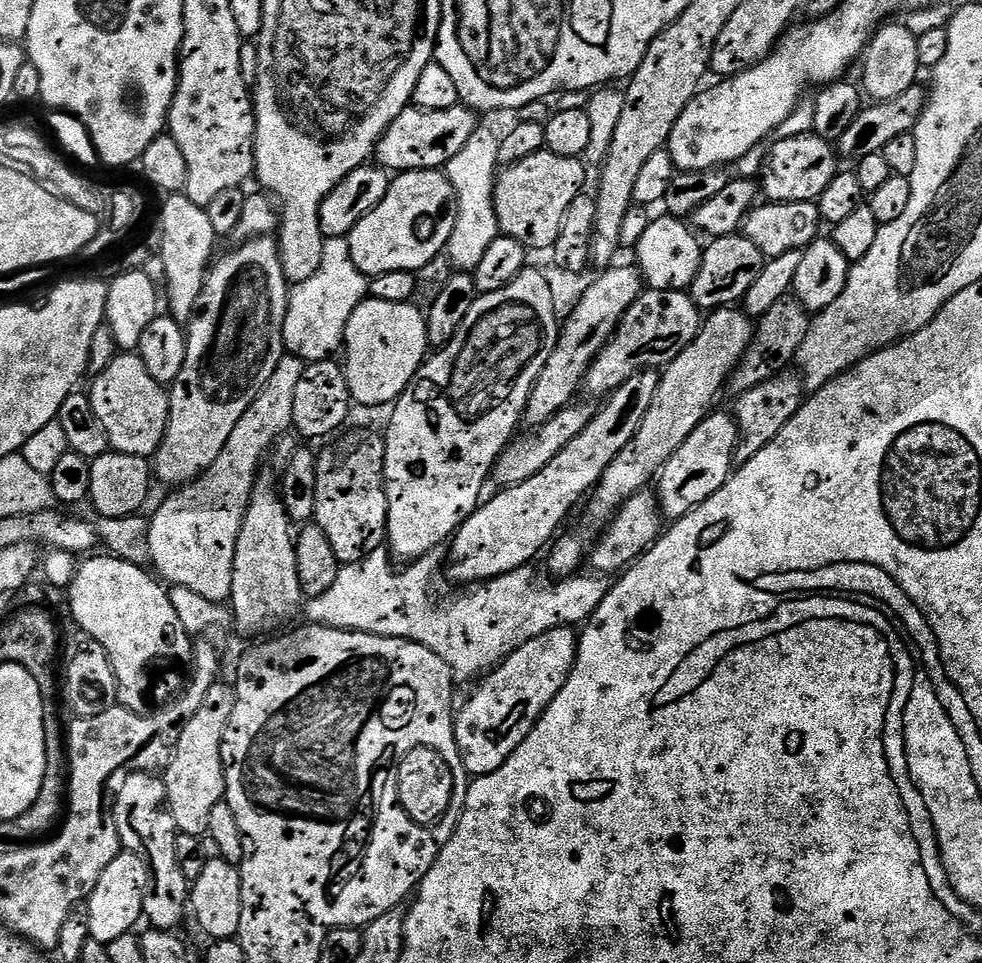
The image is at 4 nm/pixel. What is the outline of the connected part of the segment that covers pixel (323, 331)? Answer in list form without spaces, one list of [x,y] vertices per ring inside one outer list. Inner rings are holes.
[[[343,236],[325,239],[322,266],[306,278],[306,282],[291,285],[288,309],[284,319],[284,347],[298,359],[311,362],[327,360],[341,351],[350,314],[368,296],[369,277],[363,276],[350,258],[350,246]]]

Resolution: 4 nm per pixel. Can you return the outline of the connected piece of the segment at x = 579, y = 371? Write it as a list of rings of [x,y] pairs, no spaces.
[[[635,267],[608,268],[584,293],[576,304],[576,309],[563,321],[560,337],[554,354],[546,362],[538,382],[532,387],[528,399],[528,408],[524,420],[532,426],[545,424],[551,416],[573,403],[575,394],[582,388],[582,381],[587,377],[588,366],[600,355],[608,344],[608,339],[616,332],[616,326],[626,314],[626,310],[640,297],[642,277]]]

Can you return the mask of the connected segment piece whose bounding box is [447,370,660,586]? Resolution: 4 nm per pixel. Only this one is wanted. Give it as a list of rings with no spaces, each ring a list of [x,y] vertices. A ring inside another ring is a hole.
[[[645,370],[632,376],[625,384],[612,391],[604,405],[596,408],[596,416],[590,426],[586,426],[586,430],[582,430],[582,434],[578,434],[578,438],[574,438],[574,442],[570,442],[570,446],[566,446],[549,464],[542,466],[542,470],[538,470],[534,478],[526,478],[526,482],[521,484],[501,487],[500,493],[493,500],[485,499],[476,512],[470,514],[466,522],[462,522],[450,541],[447,549],[449,578],[457,580],[460,586],[467,586],[531,565],[532,559],[553,543],[554,537],[561,531],[559,528],[563,526],[564,519],[571,514],[572,507],[595,489],[606,466],[610,466],[610,462],[614,462],[614,458],[618,458],[618,454],[626,450],[630,438],[638,434],[638,426],[642,426],[642,418],[646,418],[646,410],[650,410],[650,402],[654,402],[654,394],[659,385],[659,371]]]

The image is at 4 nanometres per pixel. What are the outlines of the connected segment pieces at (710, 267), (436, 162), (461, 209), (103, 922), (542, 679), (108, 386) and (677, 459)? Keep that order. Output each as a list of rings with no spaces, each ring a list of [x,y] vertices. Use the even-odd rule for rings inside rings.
[[[742,234],[718,236],[709,244],[712,245],[704,248],[700,269],[690,289],[692,301],[701,310],[739,305],[750,290],[750,286],[754,286],[754,282],[762,274],[766,257],[762,250],[758,250],[758,246],[754,246],[754,242],[750,242]]]
[[[463,103],[448,109],[409,106],[391,123],[373,152],[375,163],[388,172],[411,172],[418,169],[440,170],[468,143],[476,132],[477,113]]]
[[[472,160],[465,172],[451,173],[450,179],[456,188],[456,221],[448,239],[446,256],[456,268],[479,269],[482,258],[486,258],[486,250],[490,250],[490,242],[502,234],[494,206],[498,164],[492,160]]]
[[[117,851],[116,857],[102,870],[86,896],[88,935],[93,941],[96,939],[100,946],[107,946],[114,942],[114,938],[131,933],[136,923],[141,923],[147,873],[148,868],[141,856],[133,852]]]
[[[572,626],[555,628],[526,642],[521,648],[516,648],[510,655],[504,657],[499,667],[487,677],[489,680],[465,702],[464,709],[461,712],[459,709],[454,720],[454,731],[456,744],[460,747],[460,761],[464,763],[469,777],[484,776],[487,772],[498,770],[508,761],[508,755],[528,735],[540,713],[560,693],[561,686],[568,679],[568,674],[576,663],[577,647],[578,632],[577,629],[572,629]]]
[[[116,354],[92,384],[90,397],[93,412],[104,428],[111,451],[131,456],[155,457],[164,441],[168,425],[169,393],[165,385],[150,378],[150,370],[138,354]]]
[[[719,410],[713,411],[704,421],[678,446],[678,450],[665,462],[658,473],[660,496],[658,508],[669,521],[675,522],[680,517],[692,512],[710,499],[721,488],[734,471],[733,456],[737,446],[737,425],[731,415]]]

